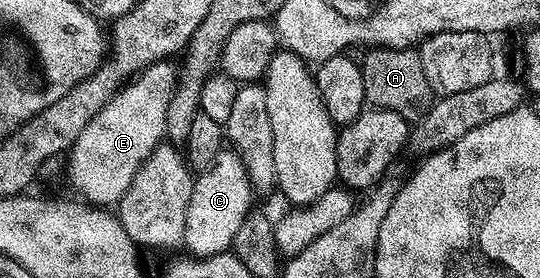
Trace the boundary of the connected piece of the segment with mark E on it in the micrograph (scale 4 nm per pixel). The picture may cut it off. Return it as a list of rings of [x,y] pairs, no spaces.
[[[165,60],[150,64],[145,70],[140,71],[127,84],[120,87],[113,94],[108,103],[82,128],[82,136],[72,145],[68,162],[68,173],[72,176],[72,182],[79,197],[85,203],[96,208],[108,208],[119,203],[120,197],[130,188],[136,173],[142,168],[144,161],[154,152],[154,148],[161,145],[166,138],[166,112],[170,108],[170,102],[176,92],[178,83],[177,67],[172,67],[171,61]]]

